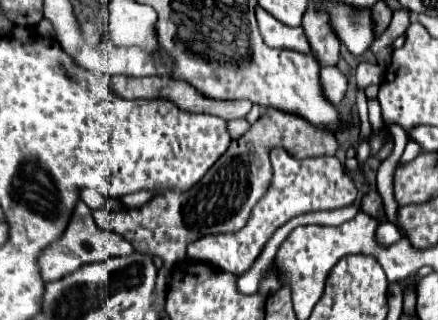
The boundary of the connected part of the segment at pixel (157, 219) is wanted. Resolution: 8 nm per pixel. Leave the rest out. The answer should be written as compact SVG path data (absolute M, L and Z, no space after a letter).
M265 109L245 135L231 141L227 153L215 161L215 165L193 189L187 193L157 193L151 203L139 209L113 211L111 229L123 235L135 247L135 251L161 257L167 269L175 267L175 263L185 259L185 249L191 241L211 233L233 233L245 227L251 209L257 205L263 193L267 193L267 185L271 185L271 147L285 147L294 157L305 159L335 155L339 143L335 133L315 129L315 125L307 125L303 117L295 117L295 113Z

